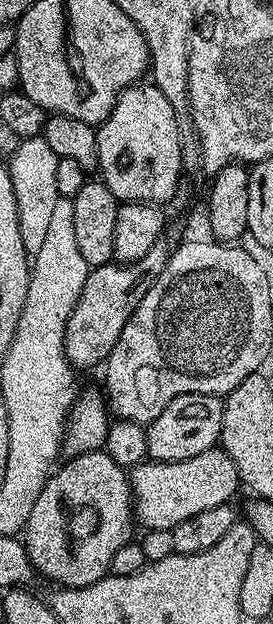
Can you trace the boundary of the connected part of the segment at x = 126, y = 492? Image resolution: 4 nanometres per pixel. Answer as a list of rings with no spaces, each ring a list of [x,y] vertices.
[[[106,451],[81,453],[48,476],[25,530],[32,570],[65,589],[89,587],[111,572],[113,555],[133,539],[133,490],[129,473]]]

